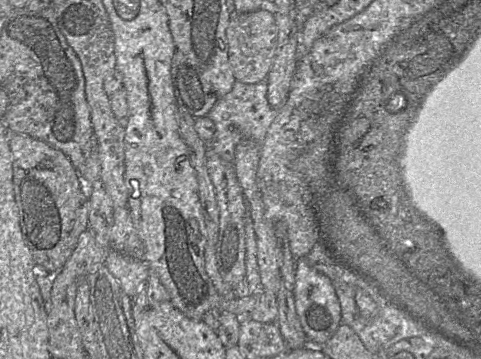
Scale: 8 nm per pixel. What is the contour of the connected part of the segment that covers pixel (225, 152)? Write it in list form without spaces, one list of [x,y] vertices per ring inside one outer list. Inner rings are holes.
[[[235,81],[232,89],[218,99],[207,116],[215,125],[215,133],[208,147],[226,162],[232,163],[235,148],[243,139],[252,139],[259,145],[263,142],[267,130],[277,115],[278,109],[272,108],[267,101],[267,83],[256,84]]]

